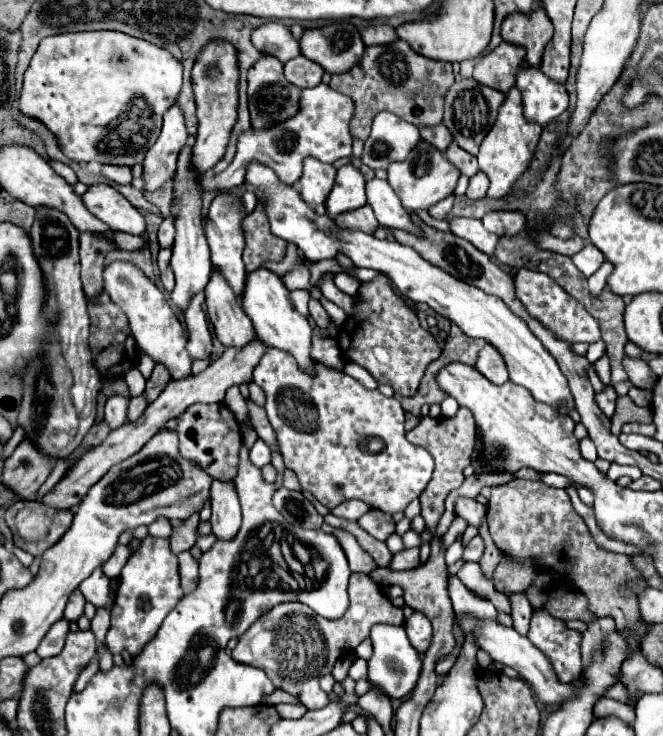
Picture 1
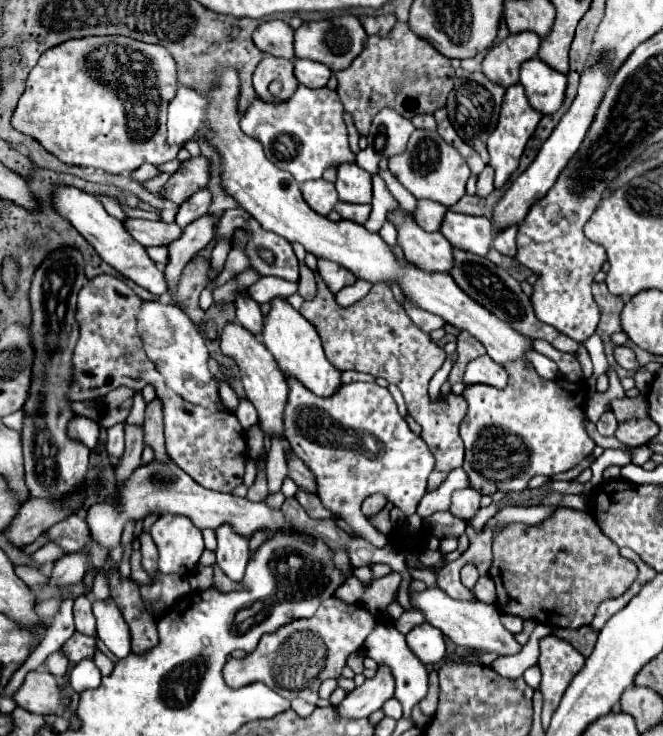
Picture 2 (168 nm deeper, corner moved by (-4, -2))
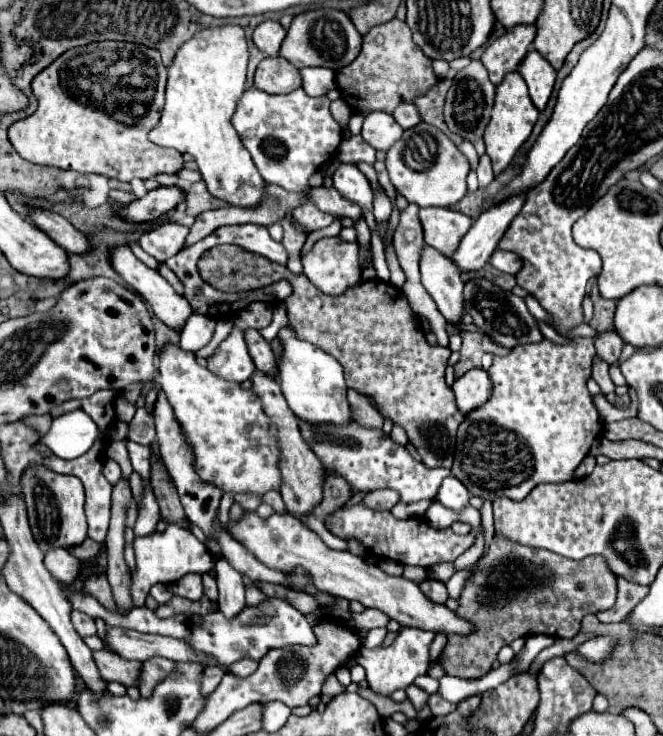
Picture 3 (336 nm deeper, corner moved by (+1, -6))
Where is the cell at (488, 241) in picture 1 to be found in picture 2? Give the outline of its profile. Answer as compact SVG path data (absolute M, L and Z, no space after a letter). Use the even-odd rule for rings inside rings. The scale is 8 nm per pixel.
M448 210L444 214L440 232L458 250L486 256L492 242L492 226L484 216L468 216Z

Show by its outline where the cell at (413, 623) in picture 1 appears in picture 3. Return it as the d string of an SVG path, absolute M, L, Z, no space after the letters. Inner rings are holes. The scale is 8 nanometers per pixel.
M401 628L399 636L395 638L395 642L387 648L379 648L379 650L367 650L361 648L357 654L357 662L367 670L367 682L369 688L379 694L379 696L391 696L395 690L399 688L407 688L409 684L413 684L413 680L421 674L427 674L431 658L429 658L429 648L433 642L435 634L427 634L425 630L411 630L411 628Z

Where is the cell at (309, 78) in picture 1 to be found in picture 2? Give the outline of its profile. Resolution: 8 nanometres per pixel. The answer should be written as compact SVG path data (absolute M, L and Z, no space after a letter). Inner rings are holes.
M296 60L296 70L294 70L296 78L300 84L304 84L306 88L324 88L326 82L332 76L332 70L328 70L328 66L320 64L320 62L312 62L312 60Z

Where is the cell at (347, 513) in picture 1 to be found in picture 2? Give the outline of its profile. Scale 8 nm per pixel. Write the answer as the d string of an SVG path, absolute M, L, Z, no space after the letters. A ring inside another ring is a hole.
M372 494L372 496L368 496L368 498L364 500L362 512L364 512L366 516L372 516L372 514L380 512L380 510L386 506L386 502L388 502L388 500L384 500L382 494Z

